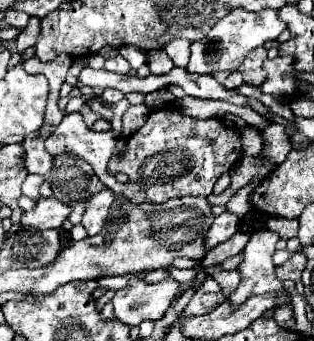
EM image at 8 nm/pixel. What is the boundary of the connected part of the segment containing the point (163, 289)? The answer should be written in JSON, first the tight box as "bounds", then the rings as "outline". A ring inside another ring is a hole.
{"bounds":[111,277,179,325],"outline":[[[173,277],[155,285],[131,279],[127,287],[115,291],[111,303],[119,321],[125,325],[139,325],[145,319],[161,319],[177,293],[179,283]]]}

